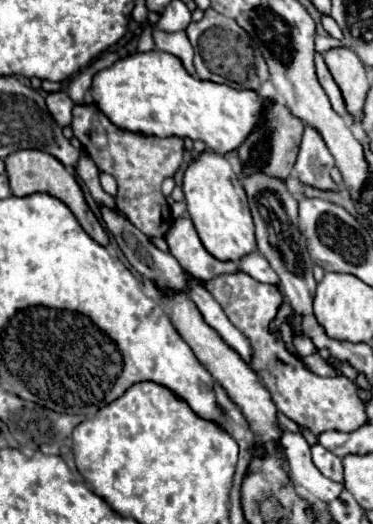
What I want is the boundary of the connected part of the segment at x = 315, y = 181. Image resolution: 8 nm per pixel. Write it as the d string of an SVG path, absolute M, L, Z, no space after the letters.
M311 127L305 129L301 151L295 163L295 175L303 185L311 185L321 191L337 191L339 187L331 179L331 169L335 167L335 161L325 147L319 133Z

